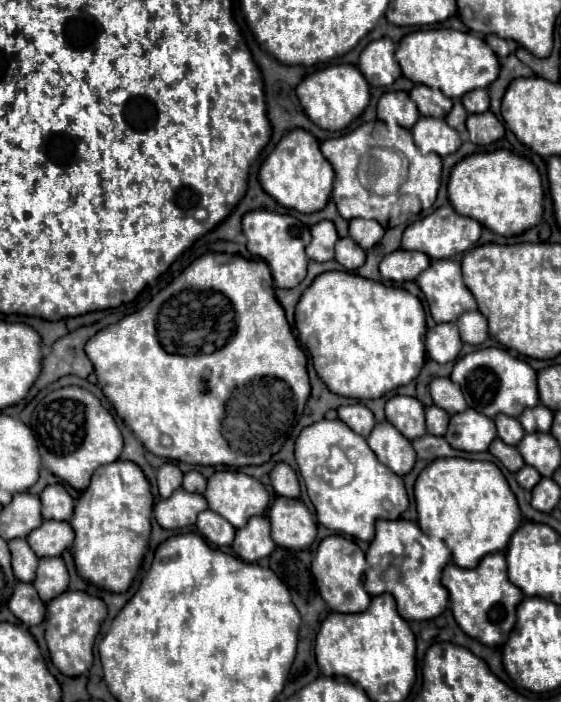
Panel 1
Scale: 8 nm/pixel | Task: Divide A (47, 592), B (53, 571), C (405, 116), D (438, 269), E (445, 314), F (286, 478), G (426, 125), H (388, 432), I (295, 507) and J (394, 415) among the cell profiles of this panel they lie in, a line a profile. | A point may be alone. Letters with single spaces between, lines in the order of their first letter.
A B
C
D E
F
G
H
I
J

